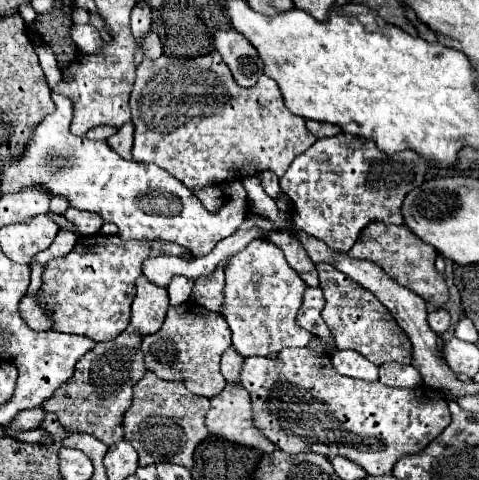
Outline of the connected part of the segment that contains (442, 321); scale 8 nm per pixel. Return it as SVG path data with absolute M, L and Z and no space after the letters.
M436 308L436 310L428 312L428 324L430 324L430 328L432 328L436 334L446 332L448 326L450 326L450 314L448 314L448 310Z

